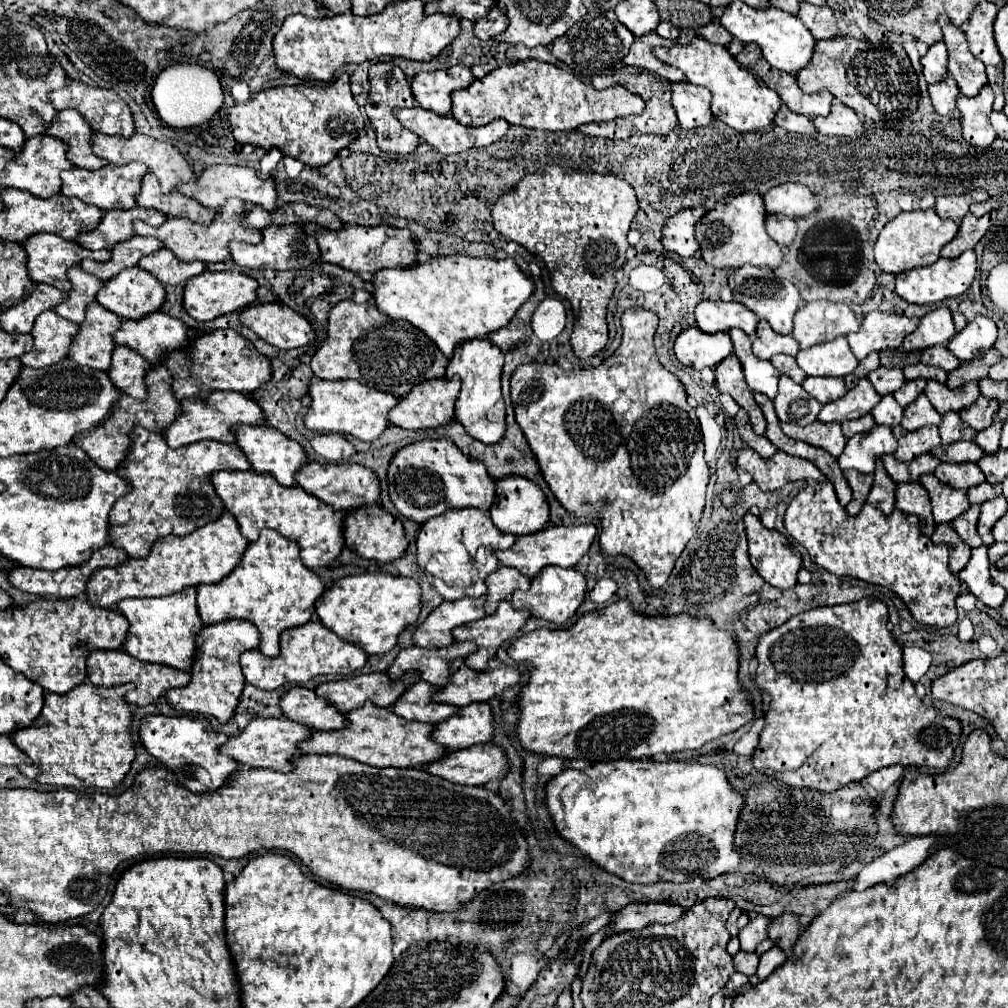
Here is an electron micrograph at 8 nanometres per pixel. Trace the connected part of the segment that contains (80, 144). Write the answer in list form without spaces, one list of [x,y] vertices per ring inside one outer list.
[[[60,110],[44,134],[60,138],[62,142],[68,144],[66,156],[74,166],[96,170],[108,164],[104,158],[92,154],[92,146],[90,146],[92,128],[88,126],[88,122],[84,122],[80,112],[76,110]]]

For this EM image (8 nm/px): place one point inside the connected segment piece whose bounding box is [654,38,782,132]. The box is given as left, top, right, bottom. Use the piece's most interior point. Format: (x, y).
(738, 99)

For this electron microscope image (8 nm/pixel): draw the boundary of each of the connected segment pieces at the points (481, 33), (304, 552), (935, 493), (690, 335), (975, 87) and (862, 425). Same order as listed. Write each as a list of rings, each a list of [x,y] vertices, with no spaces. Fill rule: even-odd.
[[[492,6],[490,8],[490,14],[486,18],[482,18],[482,20],[476,22],[474,32],[476,32],[476,36],[480,40],[490,40],[490,38],[498,36],[500,32],[504,32],[508,28],[508,24],[510,24],[508,22],[508,16],[502,14],[496,6]]]
[[[254,470],[248,472],[214,472],[210,482],[224,502],[224,508],[236,518],[240,524],[240,532],[246,540],[254,542],[262,528],[272,528],[280,532],[284,538],[298,542],[300,558],[306,568],[322,568],[330,566],[332,560],[338,558],[344,538],[342,538],[342,518],[344,514],[324,504],[320,498],[304,492],[298,486],[280,486],[274,476],[258,474]]]
[[[930,474],[928,478],[920,478],[920,484],[930,496],[936,524],[948,524],[970,508],[966,494],[960,494],[960,490],[952,490],[950,486],[940,486],[934,474]]]
[[[690,326],[690,328],[682,330],[682,334],[676,338],[674,352],[676,352],[678,362],[684,364],[684,366],[692,366],[694,370],[714,368],[716,364],[720,364],[724,358],[728,358],[732,354],[732,342],[730,342],[730,336],[726,332],[720,332],[720,334],[704,334],[700,328]]]
[[[944,14],[940,16],[940,28],[944,34],[944,44],[948,48],[948,72],[952,72],[964,96],[976,96],[980,88],[988,84],[984,62],[980,62],[970,52],[964,32],[956,28]]]
[[[868,414],[868,416],[862,416],[862,418],[858,418],[858,420],[850,420],[850,422],[842,424],[842,432],[844,432],[846,438],[852,438],[854,434],[864,434],[864,432],[868,432],[874,424],[876,424],[876,422],[874,422],[872,414]]]

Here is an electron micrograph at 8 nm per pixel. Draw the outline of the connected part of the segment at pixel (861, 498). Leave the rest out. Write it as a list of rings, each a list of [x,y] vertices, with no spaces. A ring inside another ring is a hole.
[[[854,470],[844,472],[844,476],[846,476],[846,480],[848,480],[850,488],[852,488],[852,494],[854,494],[852,500],[850,500],[850,504],[846,506],[846,512],[848,512],[850,516],[854,516],[854,514],[858,514],[860,508],[864,506],[866,496],[868,496],[868,492],[870,492],[870,488],[872,488],[874,478],[872,478],[872,474],[856,474]]]

